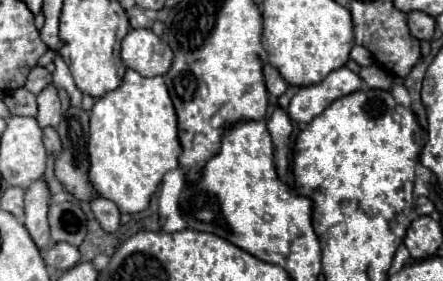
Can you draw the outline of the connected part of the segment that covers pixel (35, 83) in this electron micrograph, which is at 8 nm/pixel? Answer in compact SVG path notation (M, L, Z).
M35 67L31 73L29 73L29 77L27 77L27 89L31 91L31 93L35 93L35 95L39 95L47 85L51 85L53 83L53 75L45 69L45 67Z

